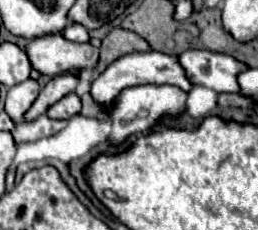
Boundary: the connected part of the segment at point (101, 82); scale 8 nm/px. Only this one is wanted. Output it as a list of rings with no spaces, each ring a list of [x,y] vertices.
[[[135,51],[135,53],[121,55],[99,75],[91,85],[91,95],[95,101],[105,103],[105,101],[113,101],[123,89],[149,85],[149,83],[151,85],[173,85],[185,93],[193,89],[193,83],[189,83],[189,79],[185,79],[185,71],[181,71],[181,63],[177,63],[177,55],[165,55],[159,51],[145,51],[145,53]]]

